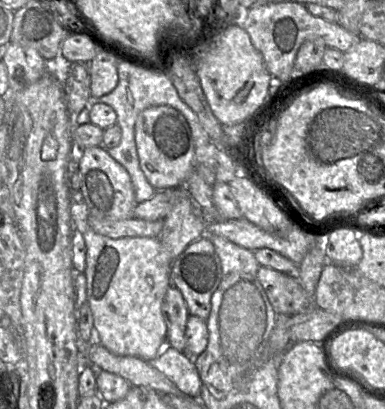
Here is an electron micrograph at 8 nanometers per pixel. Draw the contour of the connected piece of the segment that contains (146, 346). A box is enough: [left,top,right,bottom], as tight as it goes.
[71,202,174,361]

